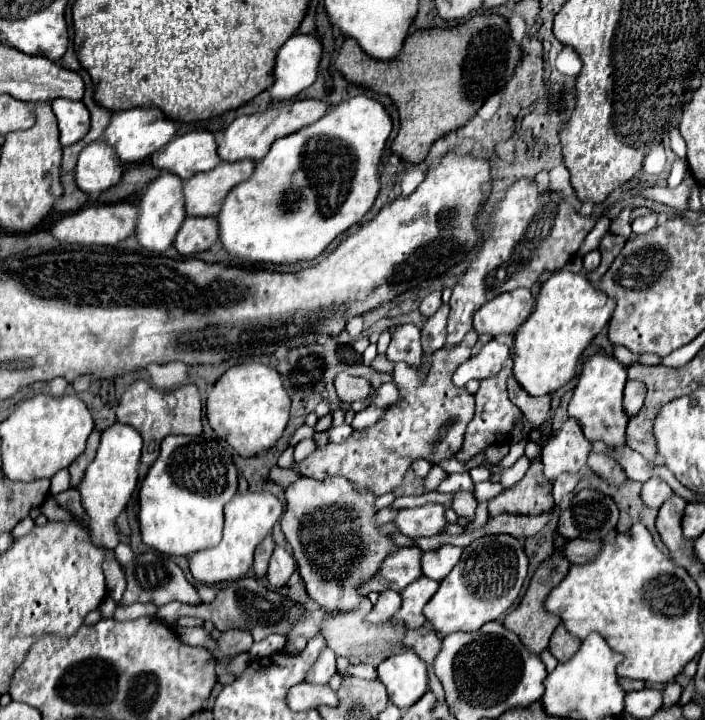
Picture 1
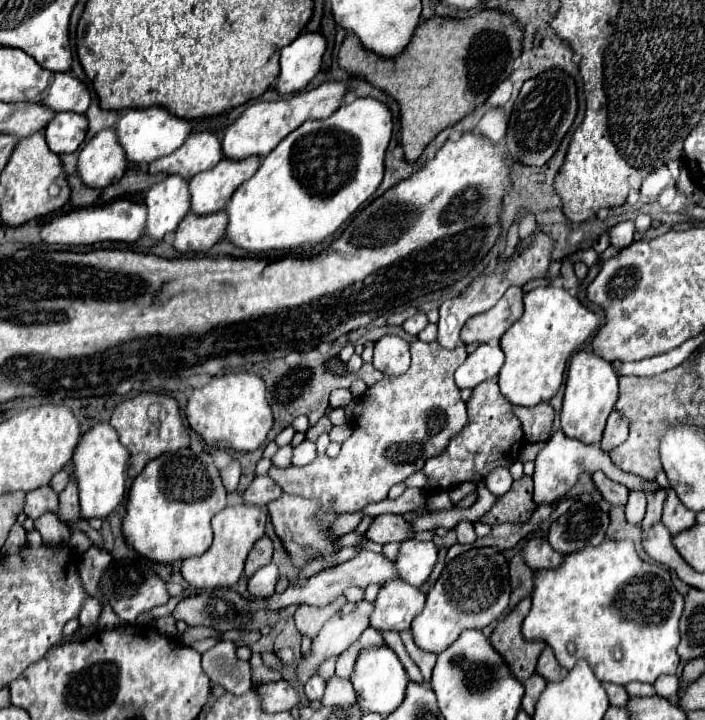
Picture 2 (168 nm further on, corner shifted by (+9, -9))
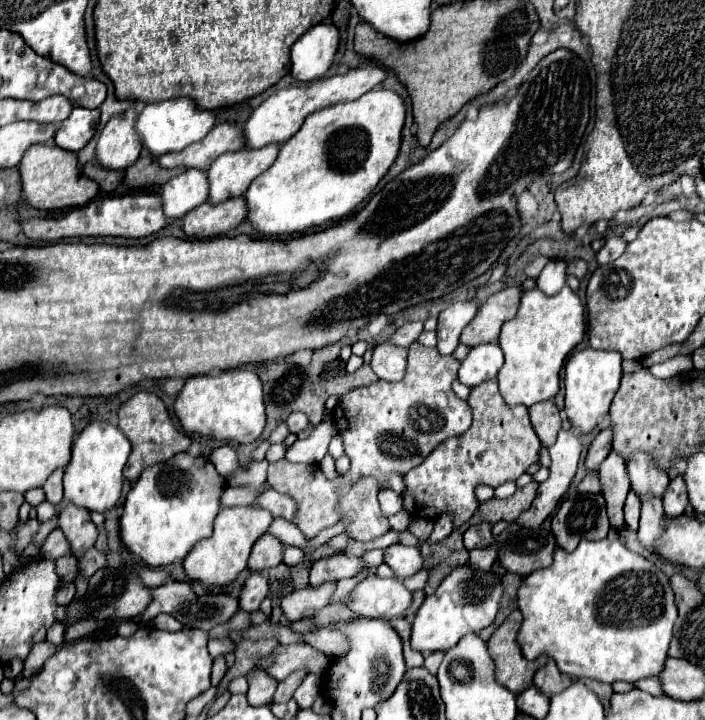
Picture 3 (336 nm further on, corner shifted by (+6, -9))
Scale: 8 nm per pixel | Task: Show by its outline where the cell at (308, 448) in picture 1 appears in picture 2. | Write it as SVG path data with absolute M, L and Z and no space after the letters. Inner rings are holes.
M283 446L279 448L279 452L273 456L273 466L277 468L285 468L285 466L291 466L291 458L293 458L293 446Z

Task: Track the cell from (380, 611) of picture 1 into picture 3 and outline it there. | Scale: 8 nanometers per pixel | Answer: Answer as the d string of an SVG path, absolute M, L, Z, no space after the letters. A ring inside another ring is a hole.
M298 670L298 672L290 674L286 680L282 680L282 682L278 684L278 690L276 690L272 702L288 702L288 700L292 698L292 692L298 688L298 684L302 682L302 678L304 678L306 674L308 674L306 670Z

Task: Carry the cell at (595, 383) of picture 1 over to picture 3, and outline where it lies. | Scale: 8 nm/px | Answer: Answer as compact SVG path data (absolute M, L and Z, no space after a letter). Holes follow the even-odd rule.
M576 350L564 366L564 386L566 386L566 414L580 432L590 432L602 416L608 414L610 402L620 386L622 378L622 358L614 350Z

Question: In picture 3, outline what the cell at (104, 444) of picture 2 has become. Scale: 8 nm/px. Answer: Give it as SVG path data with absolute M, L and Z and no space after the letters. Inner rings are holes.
M94 420L90 422L74 440L72 460L64 470L64 498L60 508L66 504L76 504L88 508L90 512L106 512L110 510L122 492L122 470L130 456L128 438L110 422Z

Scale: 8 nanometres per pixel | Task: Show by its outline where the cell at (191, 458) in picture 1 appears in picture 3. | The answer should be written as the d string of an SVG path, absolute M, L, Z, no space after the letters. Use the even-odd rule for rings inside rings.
M188 452L144 470L136 486L128 492L120 516L124 546L148 566L166 566L174 560L184 560L198 540L212 536L212 522L220 510L224 488L226 480L216 472L214 464Z

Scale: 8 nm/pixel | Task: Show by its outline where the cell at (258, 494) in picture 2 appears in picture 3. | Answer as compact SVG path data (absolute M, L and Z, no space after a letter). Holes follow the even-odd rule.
M226 486L224 494L222 494L222 498L220 498L220 504L222 504L222 506L250 506L262 490L264 490L264 488L260 488L260 490L250 490L250 488Z

